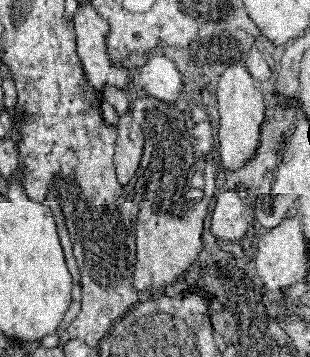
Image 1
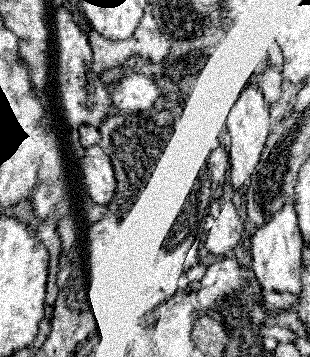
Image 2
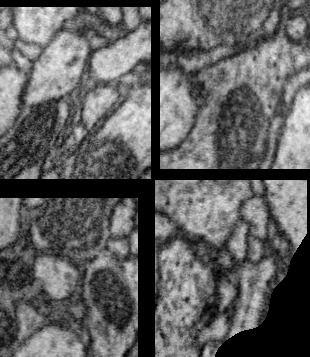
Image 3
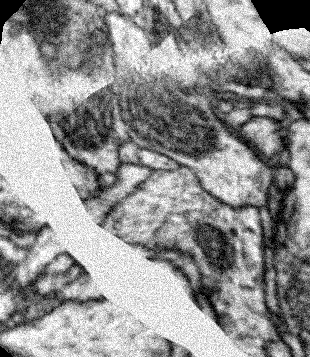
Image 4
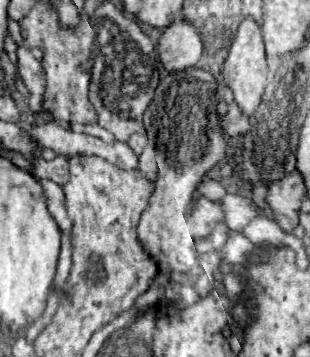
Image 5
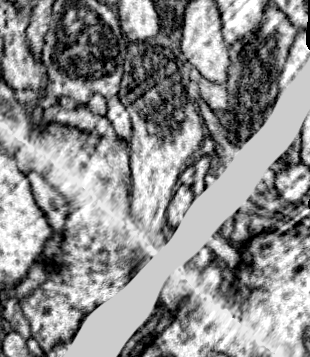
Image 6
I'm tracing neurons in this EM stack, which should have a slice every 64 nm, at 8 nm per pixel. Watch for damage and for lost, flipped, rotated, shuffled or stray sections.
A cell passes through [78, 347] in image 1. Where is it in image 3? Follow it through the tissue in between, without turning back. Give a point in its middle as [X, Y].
[296, 27]

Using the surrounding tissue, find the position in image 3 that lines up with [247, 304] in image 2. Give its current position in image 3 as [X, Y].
[111, 34]

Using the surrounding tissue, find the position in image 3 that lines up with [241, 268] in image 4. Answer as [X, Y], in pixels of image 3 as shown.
[241, 81]

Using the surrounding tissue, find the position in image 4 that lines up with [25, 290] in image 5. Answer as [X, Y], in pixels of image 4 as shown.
[133, 347]

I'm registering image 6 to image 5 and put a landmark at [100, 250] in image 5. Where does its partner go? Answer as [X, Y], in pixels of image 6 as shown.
[103, 238]

